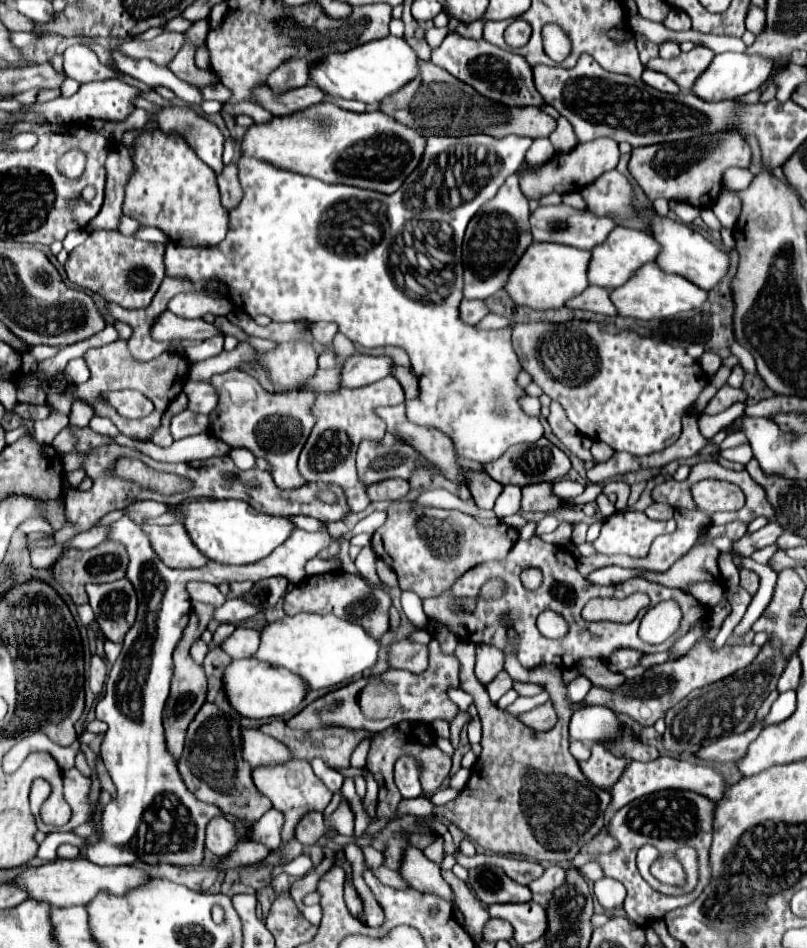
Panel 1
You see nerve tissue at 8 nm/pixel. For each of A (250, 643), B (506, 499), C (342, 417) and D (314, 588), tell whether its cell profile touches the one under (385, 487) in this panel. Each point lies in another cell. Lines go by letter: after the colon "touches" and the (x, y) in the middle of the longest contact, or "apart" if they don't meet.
A: apart
B: apart
C: touches (367, 496)
D: apart

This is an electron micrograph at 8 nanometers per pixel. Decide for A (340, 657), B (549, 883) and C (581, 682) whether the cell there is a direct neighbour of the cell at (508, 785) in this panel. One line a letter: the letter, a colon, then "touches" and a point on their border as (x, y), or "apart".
A: apart
B: touches (555, 863)
C: touches (568, 694)

